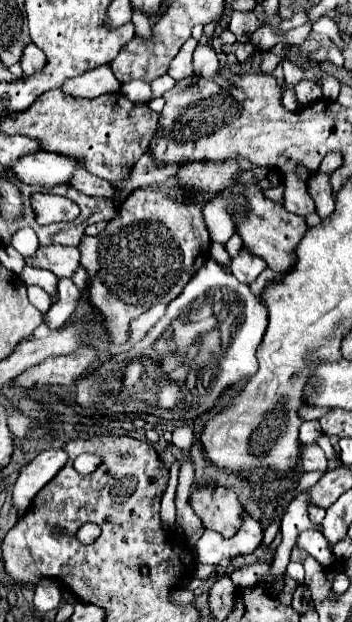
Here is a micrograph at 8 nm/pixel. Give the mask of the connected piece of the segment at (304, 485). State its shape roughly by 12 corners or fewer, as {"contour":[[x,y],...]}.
{"contour":[[304,472],[292,500],[297,491],[310,489],[321,479],[323,472]]}

